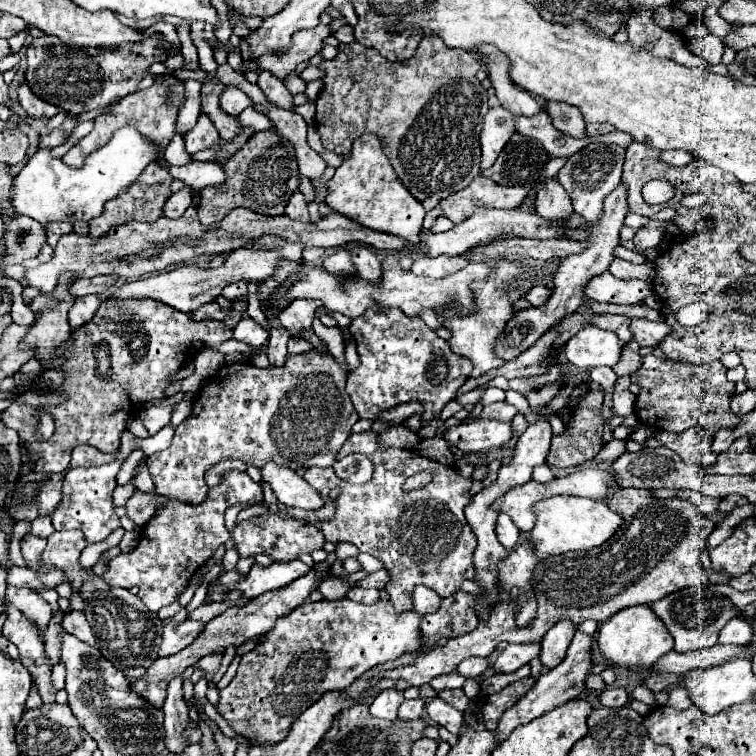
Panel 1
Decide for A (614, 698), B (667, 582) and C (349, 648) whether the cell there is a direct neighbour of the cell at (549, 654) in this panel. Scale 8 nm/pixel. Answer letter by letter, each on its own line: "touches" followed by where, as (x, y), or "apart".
A: apart
B: touches (557, 623)
C: apart

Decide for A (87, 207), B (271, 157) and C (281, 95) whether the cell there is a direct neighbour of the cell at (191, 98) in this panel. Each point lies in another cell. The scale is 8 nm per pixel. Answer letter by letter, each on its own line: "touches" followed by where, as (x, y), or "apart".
A: apart
B: apart
C: apart

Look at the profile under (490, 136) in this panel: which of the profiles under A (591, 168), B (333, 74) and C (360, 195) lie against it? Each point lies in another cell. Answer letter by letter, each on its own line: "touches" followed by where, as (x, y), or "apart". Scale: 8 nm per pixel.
A: apart
B: touches (479, 140)
C: apart

